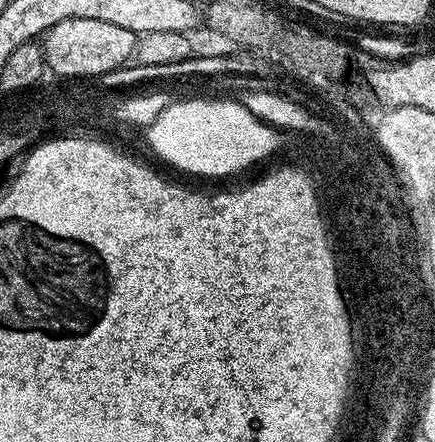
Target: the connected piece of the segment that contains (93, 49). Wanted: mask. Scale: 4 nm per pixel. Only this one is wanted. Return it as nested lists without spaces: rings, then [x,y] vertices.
[[[63,19],[44,34],[45,64],[61,77],[97,77],[122,68],[134,60],[138,34],[127,27],[115,27],[115,23],[103,23],[99,19]]]

